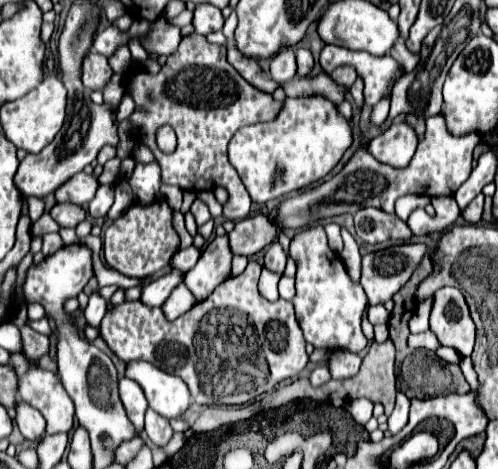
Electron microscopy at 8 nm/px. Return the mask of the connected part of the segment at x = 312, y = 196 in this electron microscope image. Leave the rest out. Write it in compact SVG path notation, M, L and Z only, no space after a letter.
M436 114L426 120L426 134L418 144L418 150L412 162L406 168L392 168L380 164L372 154L364 152L362 148L350 158L350 162L330 180L294 196L280 206L280 224L284 228L304 228L314 224L322 218L332 218L344 212L358 212L360 208L380 208L392 214L394 202L406 194L428 194L428 196L452 196L470 176L472 172L472 152L474 146L480 142L476 132L464 136L452 136L448 126L444 124L444 116Z

